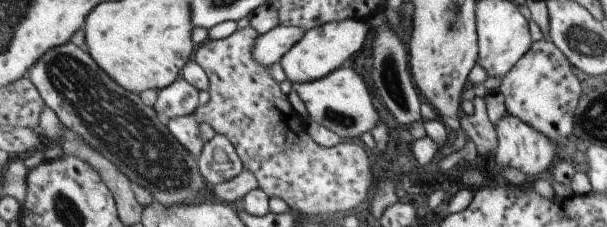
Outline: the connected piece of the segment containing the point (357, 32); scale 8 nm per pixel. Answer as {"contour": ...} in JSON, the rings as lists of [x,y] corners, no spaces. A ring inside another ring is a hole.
{"contour":[[[347,19],[343,23],[325,23],[321,27],[307,30],[303,39],[300,39],[283,56],[280,65],[283,67],[287,79],[292,83],[309,83],[316,79],[324,78],[339,69],[349,57],[353,57],[367,41],[367,34],[372,30],[372,26],[363,21]]]}

